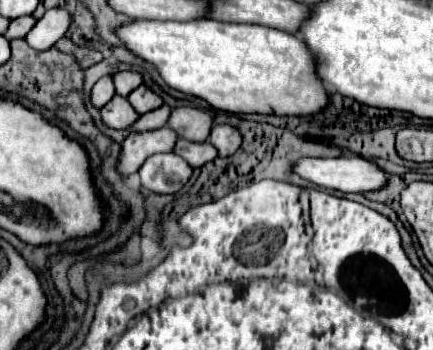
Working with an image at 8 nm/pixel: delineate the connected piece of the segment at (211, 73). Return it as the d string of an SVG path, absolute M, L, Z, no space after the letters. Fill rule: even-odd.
M211 18L187 20L187 22L163 22L163 20L131 20L115 28L115 36L137 58L153 64L167 86L203 98L213 108L227 112L257 112L279 116L303 116L319 112L327 106L327 92L315 76L315 60L311 52L299 40L283 30L259 26L259 24L231 24Z

